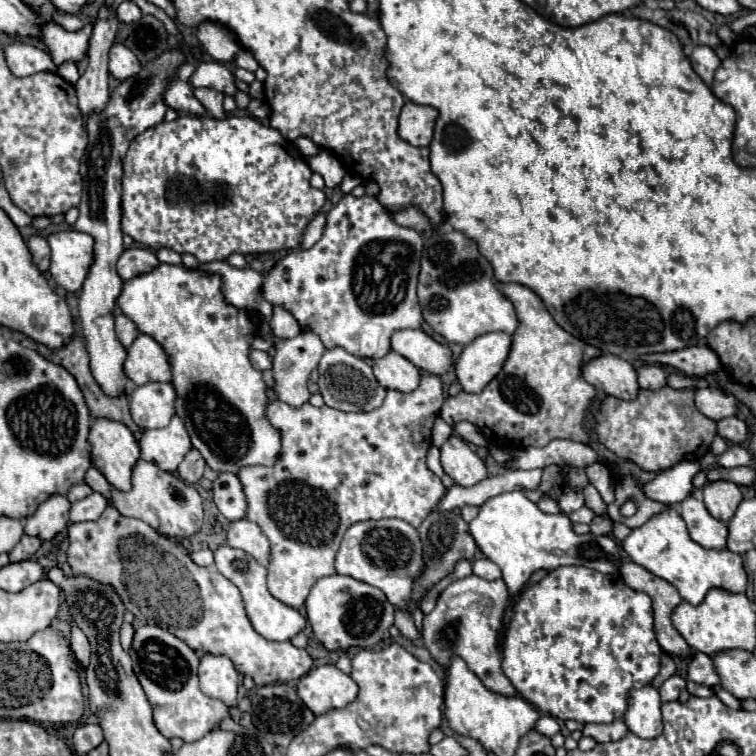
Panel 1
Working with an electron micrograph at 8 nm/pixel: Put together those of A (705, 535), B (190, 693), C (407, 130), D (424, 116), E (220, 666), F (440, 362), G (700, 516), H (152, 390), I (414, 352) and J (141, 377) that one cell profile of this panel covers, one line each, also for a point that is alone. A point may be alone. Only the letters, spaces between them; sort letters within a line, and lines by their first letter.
A G
B
C D
E
F I
H
J

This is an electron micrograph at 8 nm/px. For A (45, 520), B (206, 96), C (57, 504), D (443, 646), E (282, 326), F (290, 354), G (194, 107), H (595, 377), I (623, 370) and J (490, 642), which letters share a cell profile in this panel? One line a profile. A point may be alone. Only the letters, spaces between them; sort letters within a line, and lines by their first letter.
A C
B
D J
E
F
G
H I

